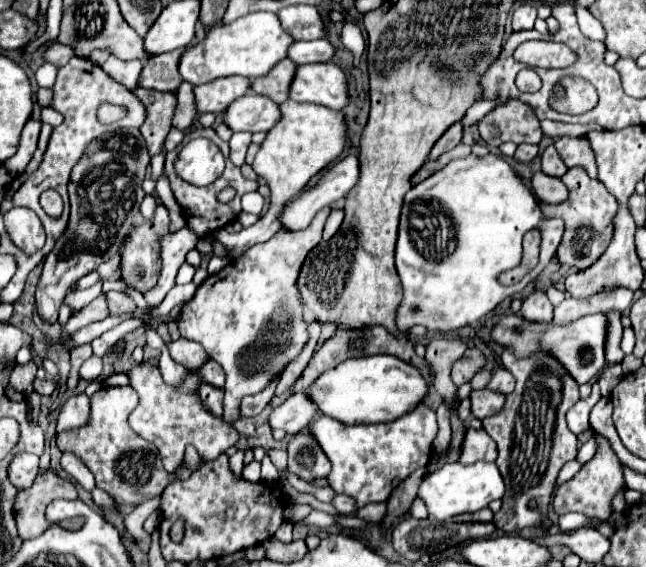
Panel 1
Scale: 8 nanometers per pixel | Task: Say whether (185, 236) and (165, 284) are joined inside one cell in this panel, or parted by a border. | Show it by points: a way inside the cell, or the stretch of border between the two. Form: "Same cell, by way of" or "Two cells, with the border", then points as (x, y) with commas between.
Same cell, by way of (168, 257)

